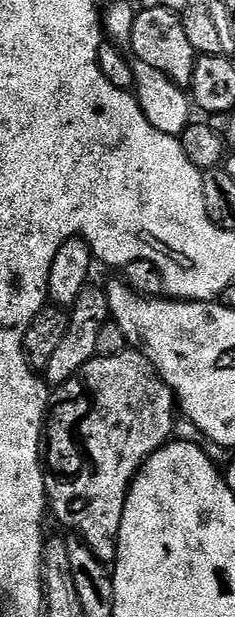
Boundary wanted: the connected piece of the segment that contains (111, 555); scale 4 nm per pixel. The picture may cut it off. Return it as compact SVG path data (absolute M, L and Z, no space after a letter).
M127 348L119 356L95 357L71 380L52 391L47 421L43 427L43 446L47 451L47 470L58 482L47 490L47 506L53 514L80 538L96 558L106 564L117 560L117 537L123 520L123 508L129 485L141 466L175 434L173 389L138 350Z

